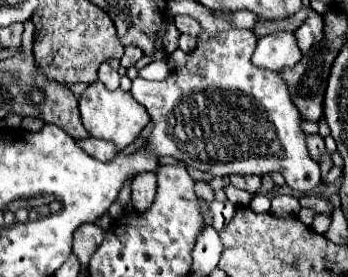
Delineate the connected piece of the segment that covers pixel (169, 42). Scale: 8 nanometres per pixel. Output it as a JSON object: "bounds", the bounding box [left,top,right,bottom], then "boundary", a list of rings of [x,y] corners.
{"bounds":[162,17,180,55],"boundary":[[[170,17],[168,23],[166,23],[166,33],[164,33],[164,37],[162,37],[162,43],[164,43],[164,51],[166,51],[166,55],[170,55],[172,51],[178,49],[178,37],[180,37],[180,31],[176,29],[176,25],[172,23],[172,17]]]}

